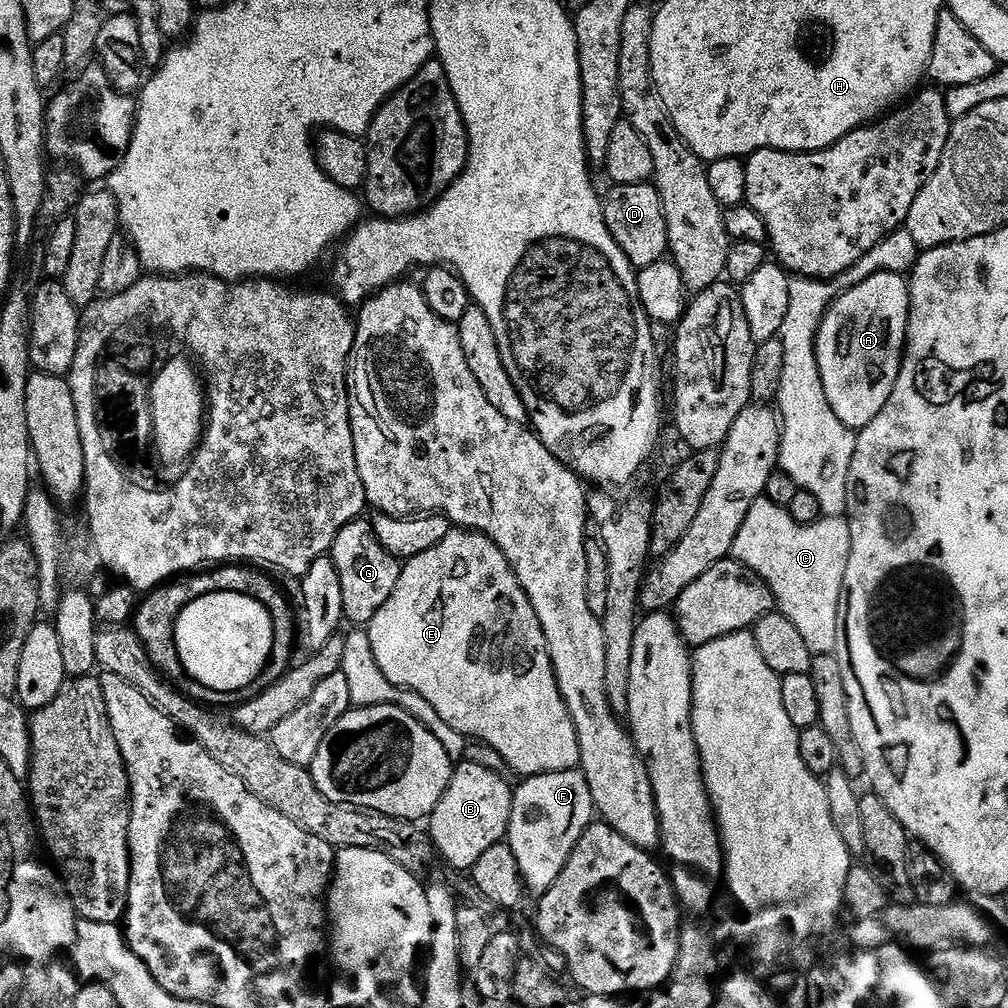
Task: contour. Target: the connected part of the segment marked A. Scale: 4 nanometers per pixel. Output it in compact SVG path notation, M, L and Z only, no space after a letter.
M879 272L874 274L874 278L866 278L866 282L854 286L854 290L846 290L846 294L839 296L829 308L816 339L818 370L822 374L830 410L834 410L834 414L838 414L840 421L848 428L862 429L874 422L878 414L882 414L898 382L900 366L904 362L904 345L908 342L908 315L911 305L908 280L899 272Z

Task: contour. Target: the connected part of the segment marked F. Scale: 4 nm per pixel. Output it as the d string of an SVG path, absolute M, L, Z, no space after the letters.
M579 770L530 776L521 784L524 785L515 789L512 798L512 813L508 823L506 842L510 846L514 858L518 858L518 870L524 879L525 889L531 895L533 892L533 897L539 898L548 893L550 886L554 886L554 882L564 869L578 838L588 829L588 825L593 823L592 795L583 772Z

